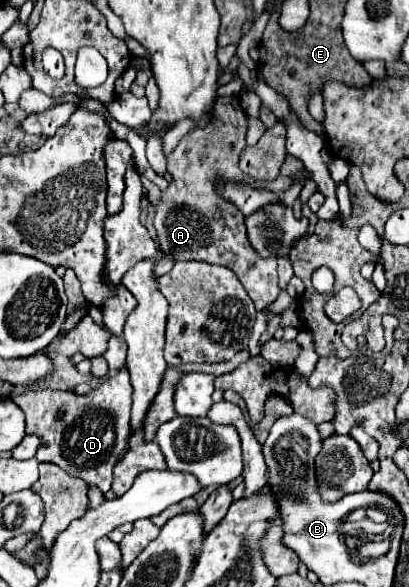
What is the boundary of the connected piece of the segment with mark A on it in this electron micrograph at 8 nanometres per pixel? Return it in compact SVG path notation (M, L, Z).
M221 96L215 100L213 106L213 120L209 122L207 128L203 130L193 130L181 138L181 142L175 148L175 178L169 184L167 190L161 192L161 200L153 204L153 226L157 230L155 242L159 244L159 252L171 256L175 262L183 260L199 260L199 262L209 262L209 264L219 264L227 266L235 272L239 282L243 284L245 292L249 298L255 302L257 310L265 310L271 302L277 300L279 296L279 286L277 286L277 258L267 258L263 260L249 244L247 234L245 234L245 216L233 206L221 200L215 194L215 178L217 176L227 176L229 180L243 180L239 172L239 154L245 148L245 130L247 130L247 116L239 106L237 96Z

